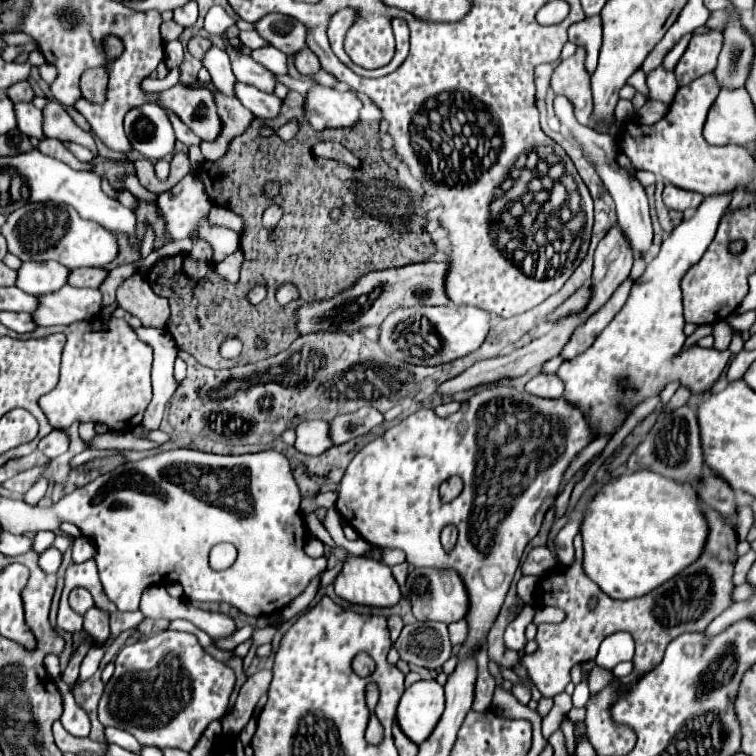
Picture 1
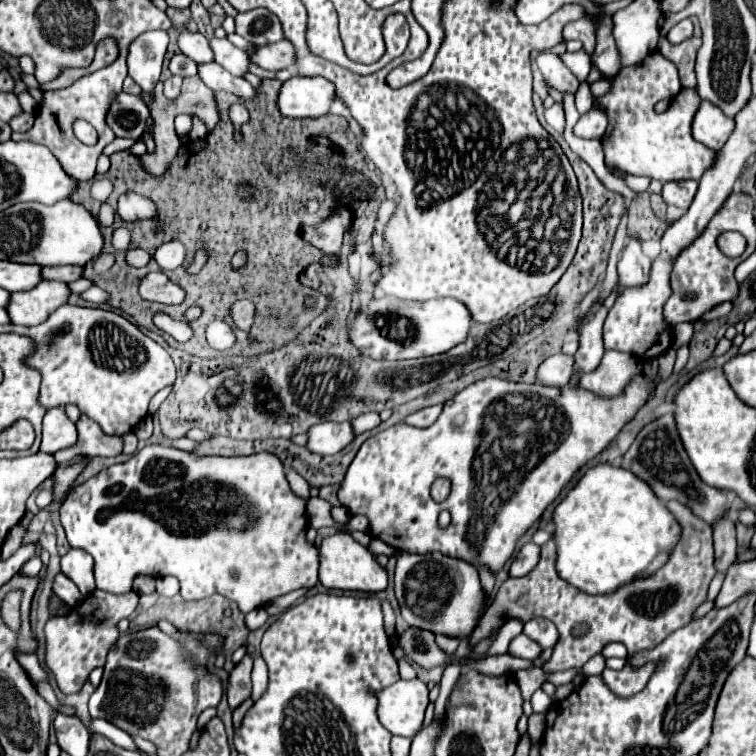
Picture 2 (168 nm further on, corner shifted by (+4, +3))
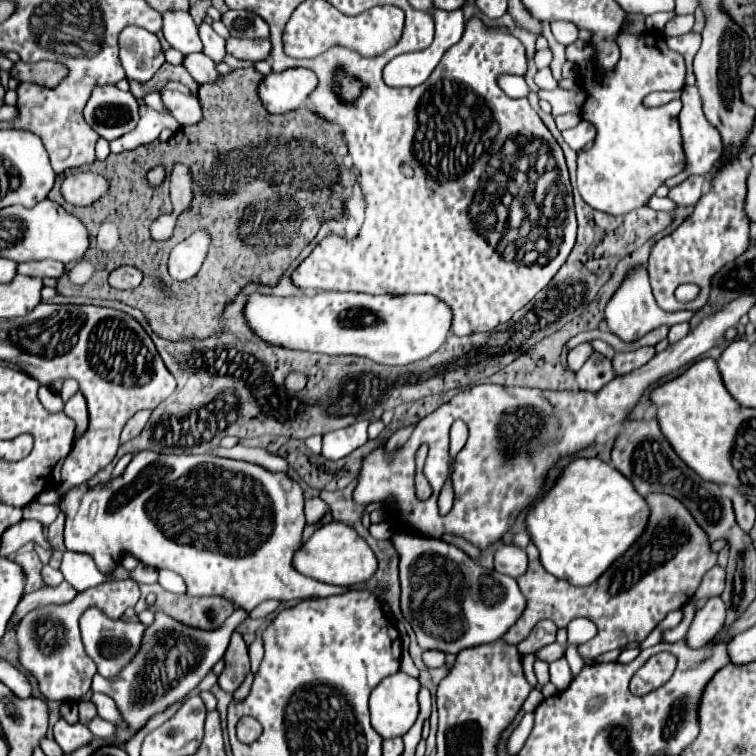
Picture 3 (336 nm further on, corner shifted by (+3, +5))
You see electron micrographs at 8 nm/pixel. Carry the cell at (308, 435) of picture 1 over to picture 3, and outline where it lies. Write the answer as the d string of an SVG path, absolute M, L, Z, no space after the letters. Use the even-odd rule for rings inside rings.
M360 420L360 422L354 422L352 426L324 434L322 456L330 458L330 460L338 460L338 458L344 458L346 454L354 452L354 448L364 446L368 442L366 428L368 428L368 422Z

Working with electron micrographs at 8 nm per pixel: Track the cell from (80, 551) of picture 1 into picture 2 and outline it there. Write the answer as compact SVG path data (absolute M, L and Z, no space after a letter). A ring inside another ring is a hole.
M71 548L63 558L61 558L61 570L65 576L69 576L81 590L83 596L91 596L95 590L95 580L93 580L93 558L81 550L81 548Z

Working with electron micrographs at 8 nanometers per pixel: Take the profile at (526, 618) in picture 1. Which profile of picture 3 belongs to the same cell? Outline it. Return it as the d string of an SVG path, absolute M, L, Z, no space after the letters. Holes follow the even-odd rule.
M550 644L550 646L542 648L542 650L536 654L536 658L546 660L546 662L554 662L554 660L560 660L560 658L564 656L564 652L566 652L566 648L564 648L562 644Z

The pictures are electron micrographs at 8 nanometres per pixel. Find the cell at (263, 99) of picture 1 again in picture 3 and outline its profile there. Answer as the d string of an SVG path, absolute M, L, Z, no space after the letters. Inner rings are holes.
M200 52L186 54L182 66L190 72L190 76L192 76L198 84L216 82L216 78L220 76L218 70L216 70L216 64L214 64L208 56L204 56L204 54L200 54Z

